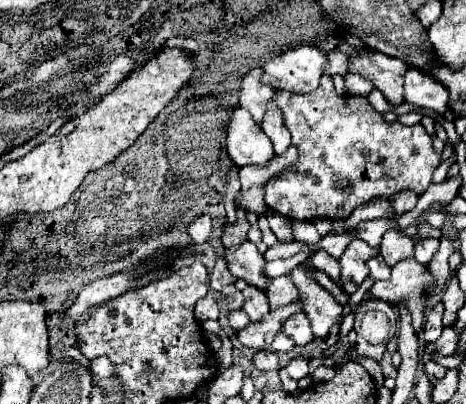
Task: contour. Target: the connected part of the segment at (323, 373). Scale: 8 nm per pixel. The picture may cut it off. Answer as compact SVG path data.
M320 365L313 373L313 382L326 382L334 377L336 370L333 367L324 367Z

